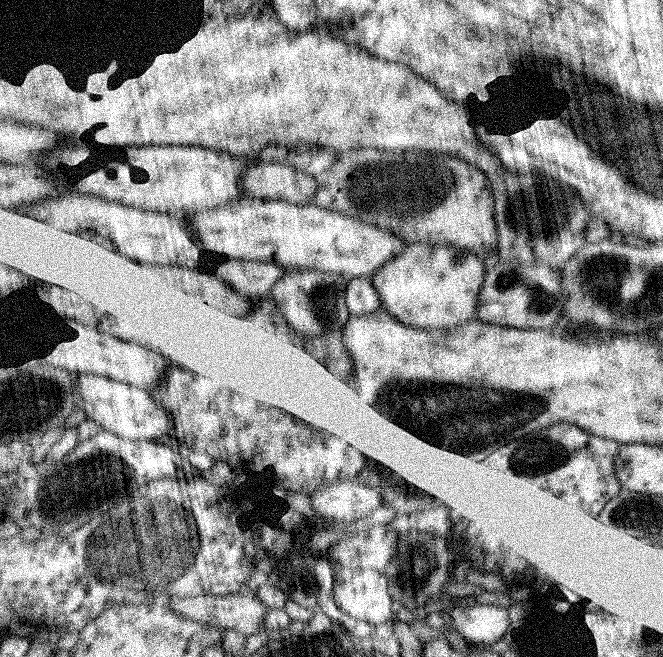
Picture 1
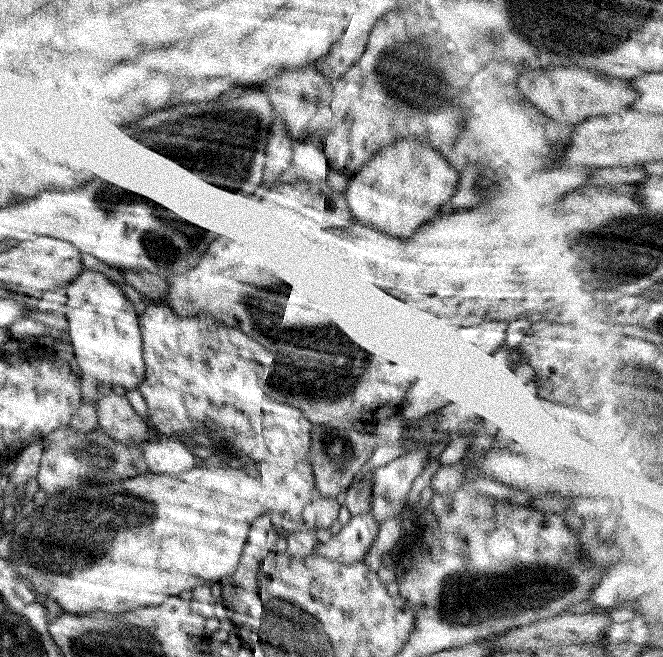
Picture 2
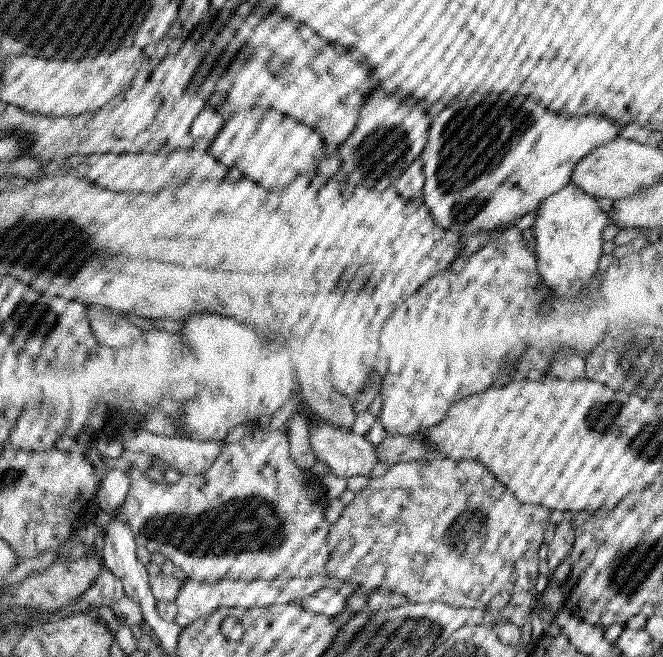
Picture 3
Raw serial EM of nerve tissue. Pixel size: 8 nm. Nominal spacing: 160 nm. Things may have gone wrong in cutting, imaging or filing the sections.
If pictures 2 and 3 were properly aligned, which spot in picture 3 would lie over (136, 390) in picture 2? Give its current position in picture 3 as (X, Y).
(557, 308)

